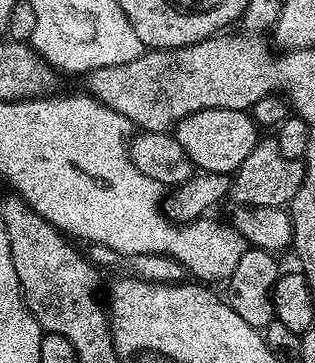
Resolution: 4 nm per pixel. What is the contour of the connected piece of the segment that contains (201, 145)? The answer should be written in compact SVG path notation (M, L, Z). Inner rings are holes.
M206 108L202 112L194 112L176 123L174 133L182 152L190 156L193 167L206 174L235 174L258 141L258 127L249 111L230 108Z

